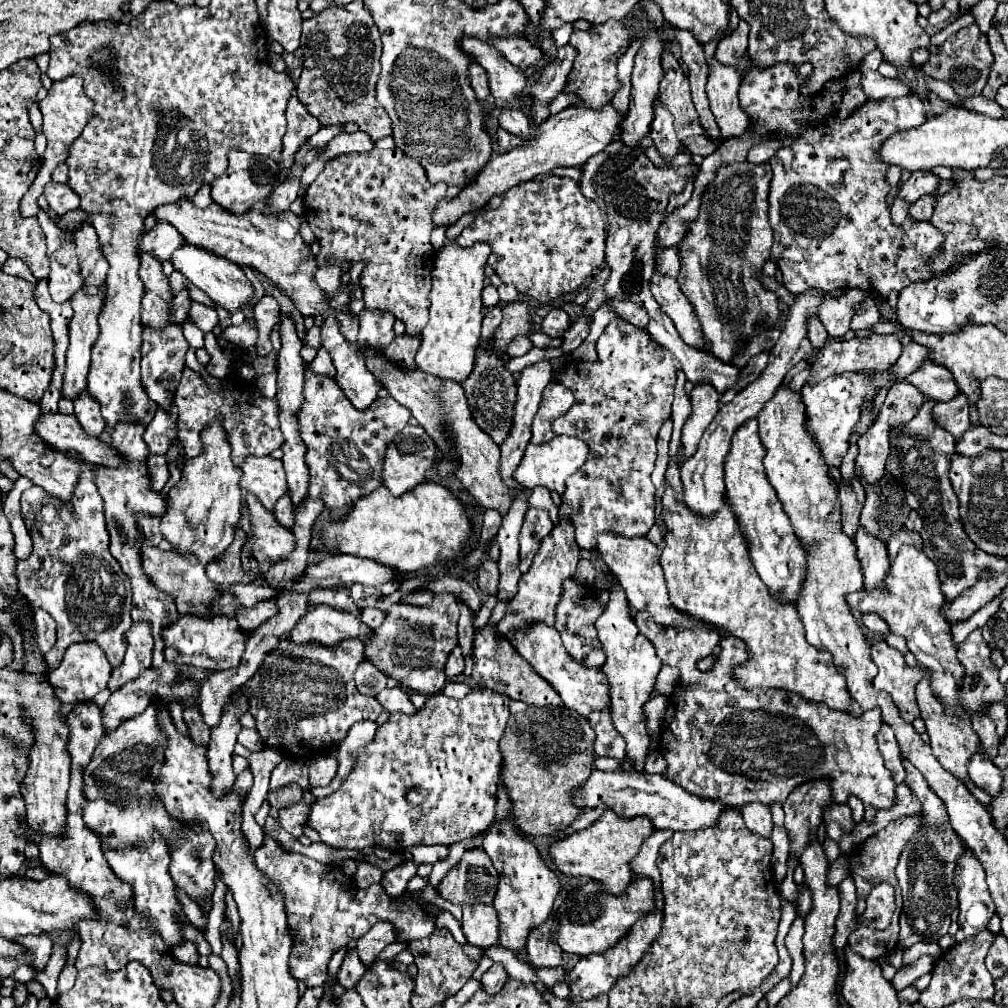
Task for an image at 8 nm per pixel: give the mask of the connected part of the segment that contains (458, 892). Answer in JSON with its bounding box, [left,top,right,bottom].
[438,848,498,904]

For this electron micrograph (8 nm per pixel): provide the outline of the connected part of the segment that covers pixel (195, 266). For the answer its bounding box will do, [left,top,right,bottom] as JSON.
[172,244,254,312]

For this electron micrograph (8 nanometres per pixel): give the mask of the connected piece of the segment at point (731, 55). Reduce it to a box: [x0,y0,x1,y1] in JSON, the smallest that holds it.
[716,20,750,66]

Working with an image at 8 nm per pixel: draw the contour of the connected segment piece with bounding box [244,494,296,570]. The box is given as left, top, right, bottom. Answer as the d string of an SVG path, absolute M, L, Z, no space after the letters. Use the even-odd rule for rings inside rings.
M250 494L244 496L250 504L252 516L252 532L254 532L254 558L262 564L262 570L274 566L282 556L288 556L296 548L296 540L290 528L282 528L278 520L274 520L272 512L266 512L262 504Z

